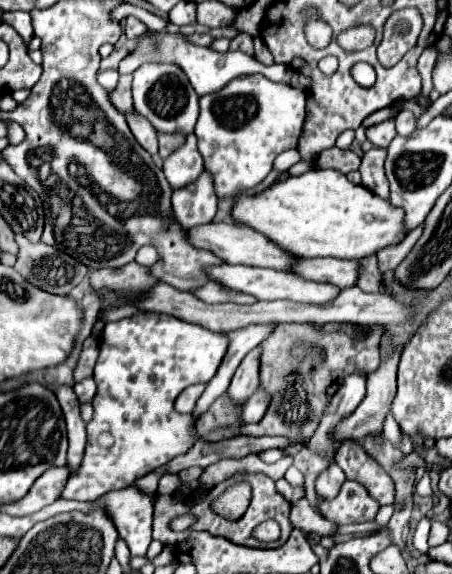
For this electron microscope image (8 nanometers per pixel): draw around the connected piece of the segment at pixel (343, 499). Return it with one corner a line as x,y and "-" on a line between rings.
346,480
334,500
320,498
320,510
322,516
334,524
354,524
374,520
374,514
368,512
376,512
378,504
368,498
368,492
362,484

